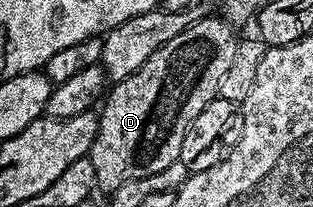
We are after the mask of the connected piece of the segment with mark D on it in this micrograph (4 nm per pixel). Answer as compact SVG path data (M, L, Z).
M196 17L185 32L173 36L173 40L169 40L169 44L161 44L161 48L157 48L157 52L153 52L153 56L149 56L149 60L145 60L145 64L141 64L141 68L137 68L137 72L133 72L127 78L122 78L120 82L114 83L110 87L109 93L101 102L103 111L98 111L97 114L99 127L97 128L97 136L93 140L89 155L93 164L93 172L95 173L95 184L100 191L115 191L121 184L126 184L129 180L140 180L142 177L152 176L153 173L164 171L169 164L180 161L179 153L182 150L182 142L187 139L187 130L198 121L202 116L203 110L219 97L221 79L225 77L225 72L228 68L233 65L233 55L237 53L237 48L239 47L240 39L238 37L235 38L235 34L237 34L236 27L232 26L230 22L224 20L222 17L219 18Z

